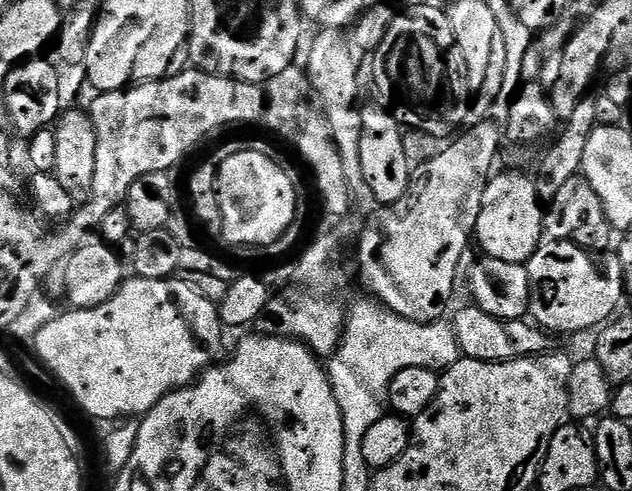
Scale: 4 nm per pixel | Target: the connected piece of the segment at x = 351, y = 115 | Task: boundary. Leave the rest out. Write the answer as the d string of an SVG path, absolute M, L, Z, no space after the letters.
M324 28L319 31L320 35L312 42L312 54L306 63L306 73L311 89L320 97L318 102L325 118L330 124L330 134L336 145L338 154L345 165L345 172L349 176L360 173L360 153L358 152L358 140L362 140L362 116L360 115L360 78L356 75L356 58L349 39L344 38L339 29Z

